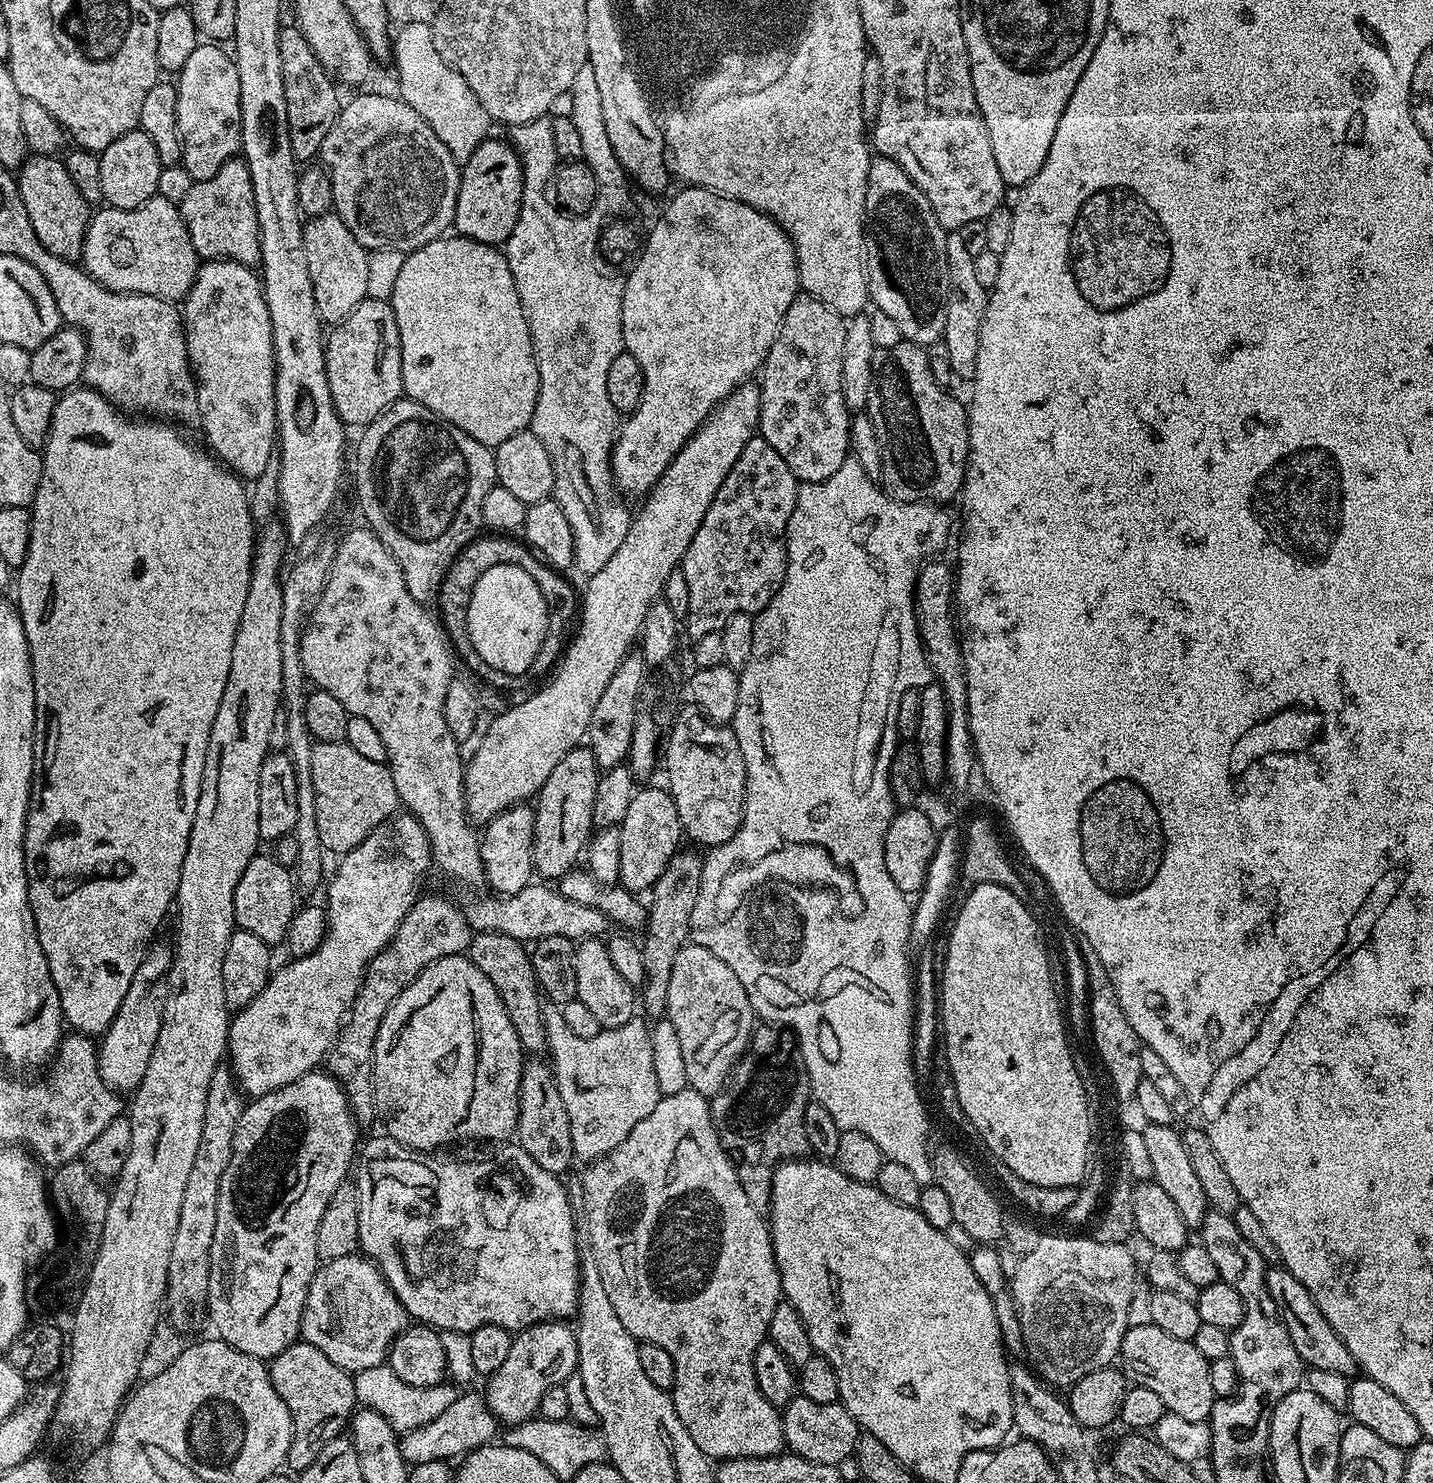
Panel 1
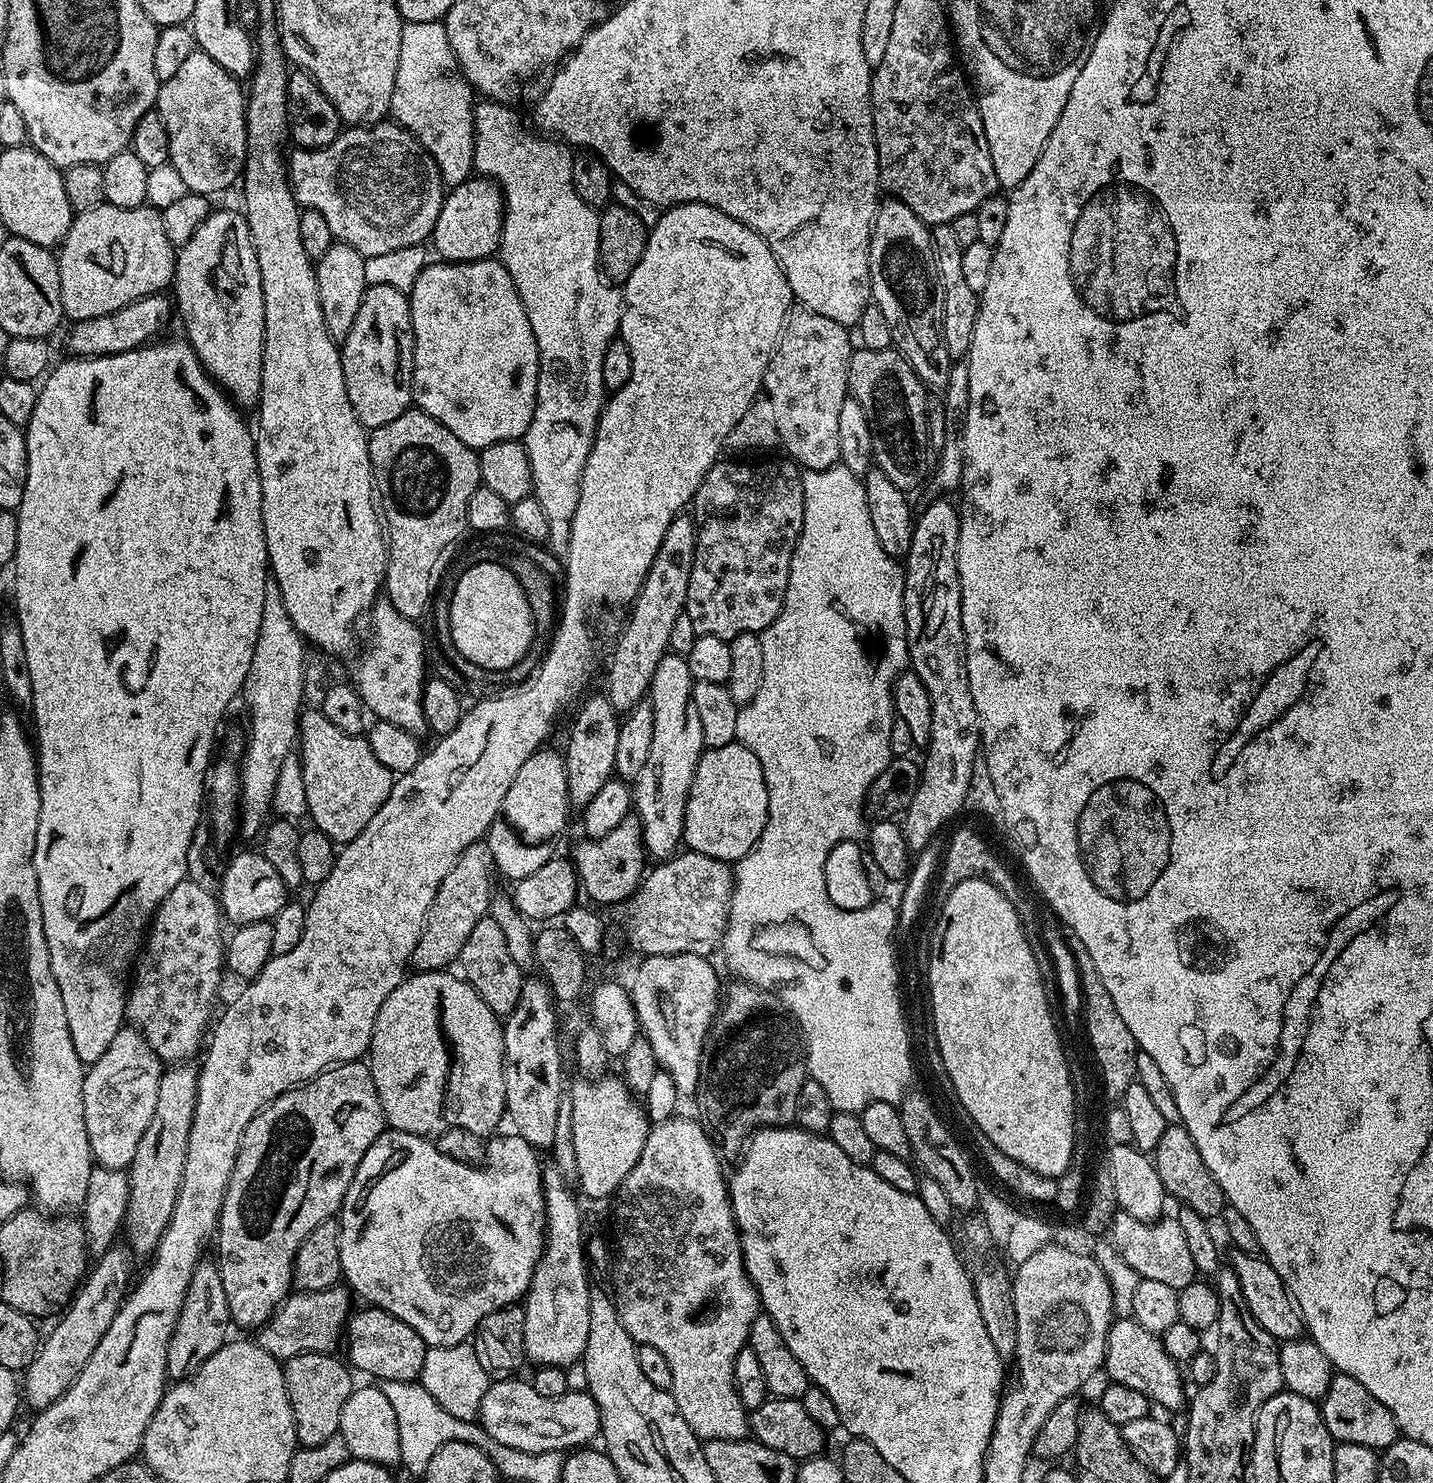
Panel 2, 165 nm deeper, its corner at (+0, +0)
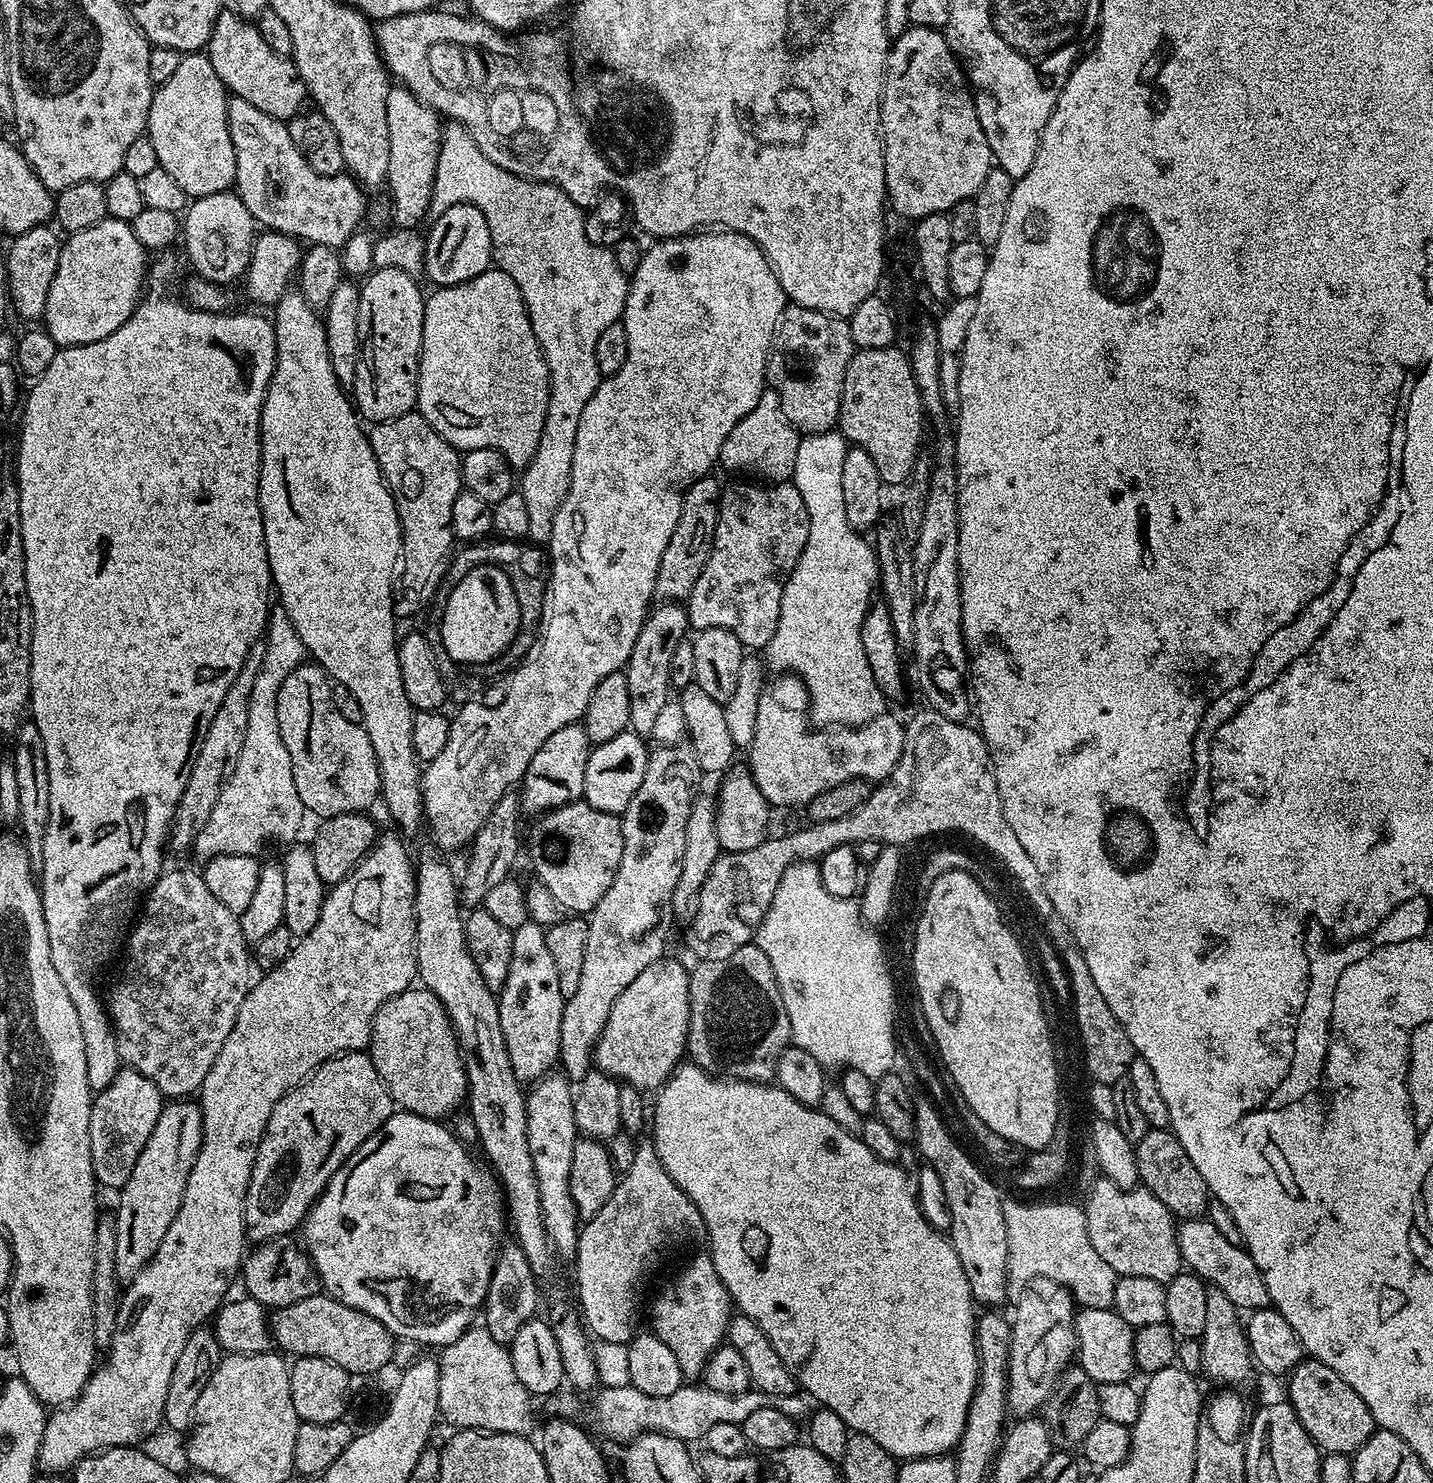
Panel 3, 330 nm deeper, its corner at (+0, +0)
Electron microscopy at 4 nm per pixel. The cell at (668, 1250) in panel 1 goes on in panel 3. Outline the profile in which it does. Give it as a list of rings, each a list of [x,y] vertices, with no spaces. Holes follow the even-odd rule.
[[[711,1255],[696,1256],[676,1276],[673,1284],[668,1284],[656,1296],[652,1304],[652,1335],[662,1338],[674,1354],[678,1354],[678,1366],[682,1366],[682,1374],[685,1378],[699,1377],[704,1371],[708,1356],[715,1348],[725,1343],[728,1335],[728,1321],[734,1315],[734,1305],[729,1296],[722,1278],[718,1278],[718,1270],[714,1270],[714,1262]]]

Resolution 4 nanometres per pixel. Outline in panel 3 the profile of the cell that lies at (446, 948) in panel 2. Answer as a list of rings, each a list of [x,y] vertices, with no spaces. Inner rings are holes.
[[[508,791],[490,810],[490,818],[482,822],[482,826],[476,832],[476,839],[470,845],[472,853],[468,856],[468,865],[464,868],[464,877],[458,880],[458,896],[465,905],[483,905],[486,894],[498,882],[509,879],[508,867],[516,860],[516,855],[522,852],[522,828],[520,832],[520,798],[515,791]]]

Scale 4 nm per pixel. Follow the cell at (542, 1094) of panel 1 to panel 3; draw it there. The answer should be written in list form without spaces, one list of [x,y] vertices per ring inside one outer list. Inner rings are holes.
[[[526,922],[514,929],[510,974],[506,974],[506,982],[498,993],[506,1054],[510,1054],[510,1066],[516,1079],[521,1082],[535,1082],[541,1076],[549,1075],[560,1058],[562,1014],[566,997],[558,990],[558,974],[554,958],[546,947],[544,930],[544,926],[533,922]]]

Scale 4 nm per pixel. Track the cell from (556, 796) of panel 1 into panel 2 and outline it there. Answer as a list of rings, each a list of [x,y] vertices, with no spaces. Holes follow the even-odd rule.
[[[607,695],[592,696],[576,712],[572,720],[572,729],[568,732],[568,749],[563,749],[562,755],[566,766],[568,779],[568,802],[577,809],[583,808],[606,786],[606,782],[613,779],[616,767],[614,753],[618,746],[618,730],[621,717],[616,707],[609,702]]]

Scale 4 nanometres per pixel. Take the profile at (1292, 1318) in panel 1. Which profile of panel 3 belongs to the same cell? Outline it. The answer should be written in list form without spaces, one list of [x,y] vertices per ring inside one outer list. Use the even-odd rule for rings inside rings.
[[[1188,1218],[1177,1227],[1176,1237],[1181,1261],[1211,1287],[1223,1290],[1236,1308],[1255,1310],[1271,1305],[1262,1270],[1254,1266],[1254,1258],[1250,1258],[1248,1249],[1239,1243],[1232,1244],[1231,1238],[1218,1225],[1211,1224],[1208,1218]]]

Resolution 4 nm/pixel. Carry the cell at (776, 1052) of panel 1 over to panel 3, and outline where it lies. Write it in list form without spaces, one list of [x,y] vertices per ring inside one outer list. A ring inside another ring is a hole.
[[[753,942],[734,950],[734,954],[726,958],[700,960],[697,965],[688,974],[690,1014],[686,1052],[691,1061],[712,1074],[719,1073],[719,1068],[724,1067],[728,1071],[725,1073],[733,1080],[749,1080],[755,1084],[775,1081],[778,1058],[792,1044],[792,1031],[784,995],[776,984],[770,958],[766,958],[764,951]]]

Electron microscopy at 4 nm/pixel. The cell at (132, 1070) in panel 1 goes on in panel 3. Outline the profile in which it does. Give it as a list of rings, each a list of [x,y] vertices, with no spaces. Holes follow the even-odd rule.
[[[127,1066],[121,1067],[106,1090],[95,1093],[90,1110],[90,1154],[97,1185],[104,1187],[105,1184],[113,1190],[123,1188],[165,1103],[165,1097],[160,1095],[158,1086],[154,1086],[150,1078]]]

